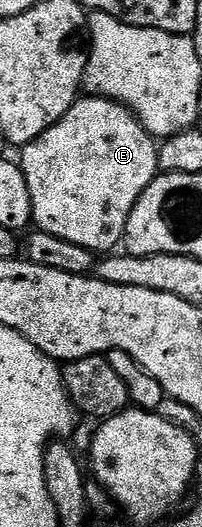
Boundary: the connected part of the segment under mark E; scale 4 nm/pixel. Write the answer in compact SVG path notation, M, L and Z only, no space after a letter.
M91 94L77 99L58 123L23 145L21 152L24 153L18 156L26 186L30 186L35 227L93 254L108 254L119 249L130 210L134 210L146 186L150 186L150 182L158 175L157 151L157 141L136 121L136 116L128 108L123 108L113 100Z

